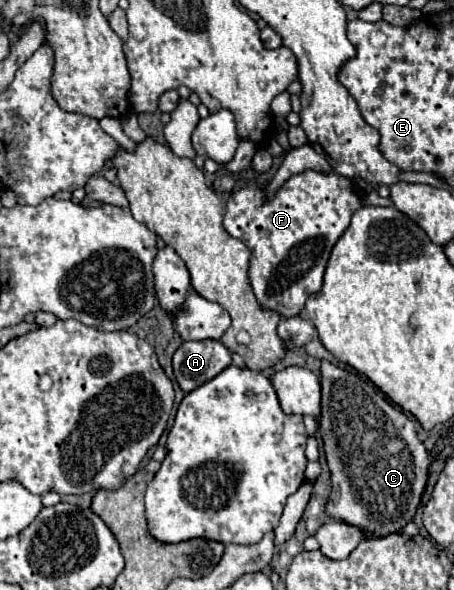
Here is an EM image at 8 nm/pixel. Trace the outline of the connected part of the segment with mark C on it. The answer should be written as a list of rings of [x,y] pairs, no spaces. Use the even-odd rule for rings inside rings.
[[[321,361],[321,387],[323,401],[319,433],[333,475],[333,491],[327,503],[327,513],[335,519],[343,519],[349,525],[363,527],[367,531],[367,537],[397,533],[407,521],[413,519],[423,487],[427,483],[429,455],[425,451],[425,445],[417,439],[413,421],[403,411],[393,407],[375,383],[371,383],[357,371],[347,371],[329,361]]]

